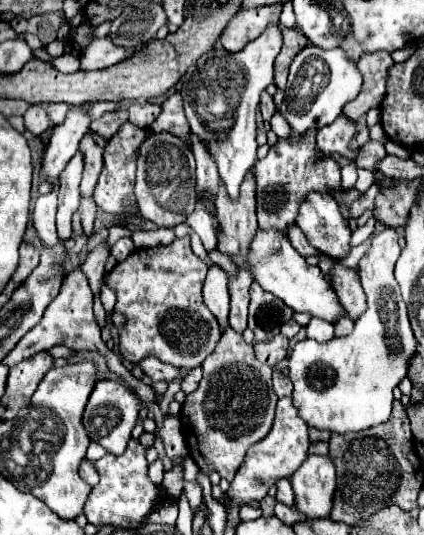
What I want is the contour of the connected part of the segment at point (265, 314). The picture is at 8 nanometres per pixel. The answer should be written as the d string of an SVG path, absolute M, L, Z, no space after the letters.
M258 282L250 288L250 316L248 328L254 332L256 342L266 342L280 334L280 326L292 318L292 310L274 294L262 290Z

